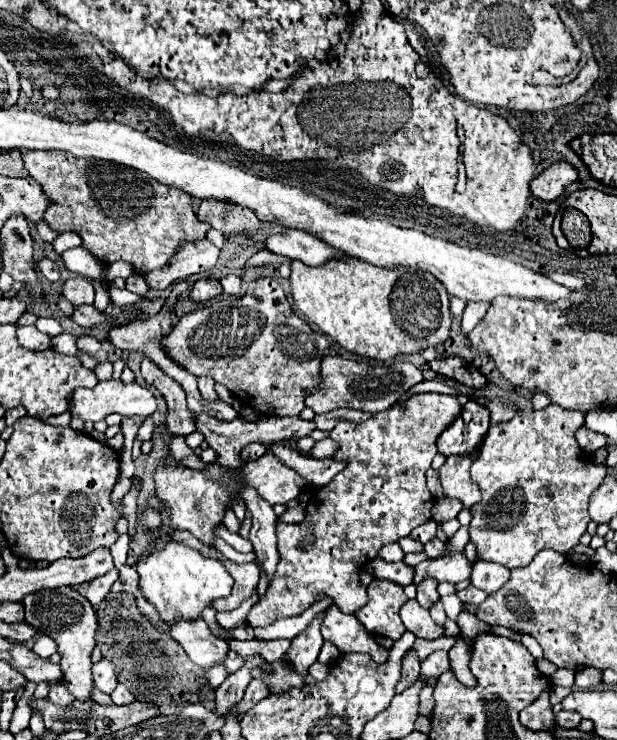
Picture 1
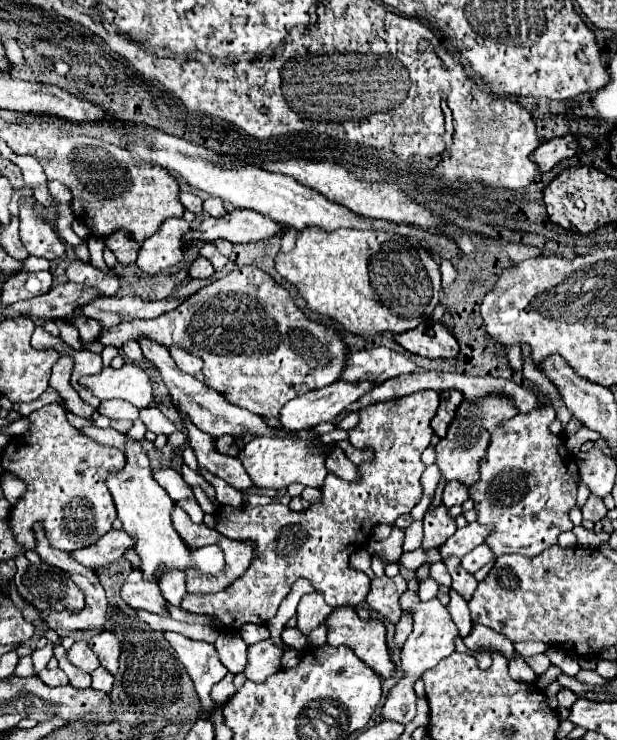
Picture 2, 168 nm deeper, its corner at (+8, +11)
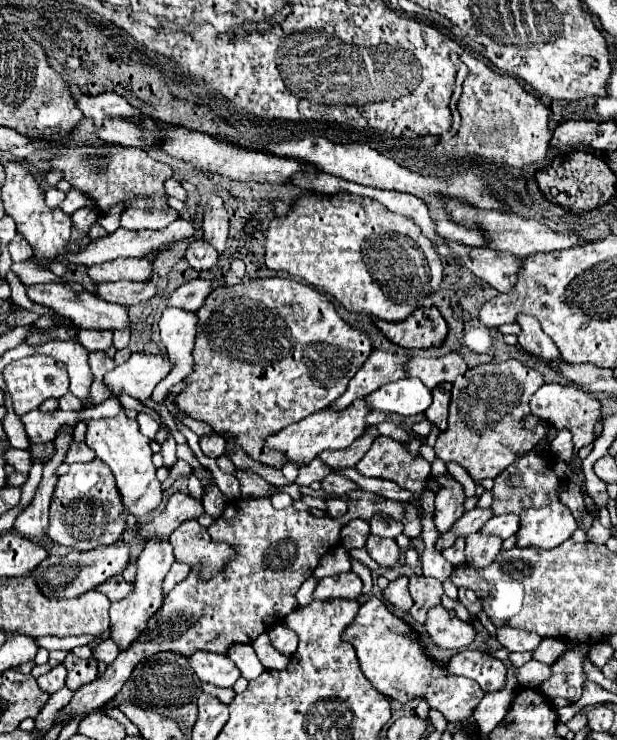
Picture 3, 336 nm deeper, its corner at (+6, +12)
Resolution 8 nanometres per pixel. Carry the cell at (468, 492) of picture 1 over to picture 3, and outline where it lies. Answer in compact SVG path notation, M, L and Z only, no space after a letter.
M505 360L499 364L481 364L469 368L455 378L449 404L449 426L437 436L433 446L437 458L443 462L459 462L475 482L499 476L513 460L525 456L543 438L553 440L555 428L539 422L533 430L523 428L523 418L531 414L529 400L545 384L543 374L521 366L519 360Z

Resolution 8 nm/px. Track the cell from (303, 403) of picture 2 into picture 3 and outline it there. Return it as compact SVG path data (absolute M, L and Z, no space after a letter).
M373 350L373 354L367 358L367 362L361 366L361 370L351 378L345 394L331 404L331 408L347 408L353 404L353 400L363 398L377 388L407 378L405 364L411 360L407 354L391 354L385 350Z

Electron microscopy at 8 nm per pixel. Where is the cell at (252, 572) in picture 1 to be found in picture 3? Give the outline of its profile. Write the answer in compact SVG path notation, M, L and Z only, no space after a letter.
M189 520L173 530L169 538L175 560L185 562L189 566L201 566L201 576L209 576L227 564L227 558L233 556L233 548L227 544L213 544L209 540L207 528L203 528L197 520Z

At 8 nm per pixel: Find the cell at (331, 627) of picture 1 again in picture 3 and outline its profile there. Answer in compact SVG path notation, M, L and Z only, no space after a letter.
M369 598L361 604L357 618L345 630L343 640L353 644L361 664L361 672L373 684L373 688L401 704L413 698L423 698L427 700L429 708L439 710L449 722L461 722L473 714L475 706L485 696L475 680L445 672L445 668L427 654L413 626L391 614L379 598Z

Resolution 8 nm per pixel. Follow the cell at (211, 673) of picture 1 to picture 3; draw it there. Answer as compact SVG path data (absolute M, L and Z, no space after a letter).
M195 652L189 658L189 666L195 670L201 682L221 688L231 688L241 677L239 668L227 656L217 656L213 652Z

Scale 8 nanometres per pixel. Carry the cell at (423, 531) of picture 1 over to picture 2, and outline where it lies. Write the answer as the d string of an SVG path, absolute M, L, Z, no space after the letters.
M393 525L393 531L391 531L391 535L385 541L369 541L365 549L369 553L385 553L385 557L387 557L389 563L397 563L399 553L403 553L401 551L403 539L405 539L405 529Z

